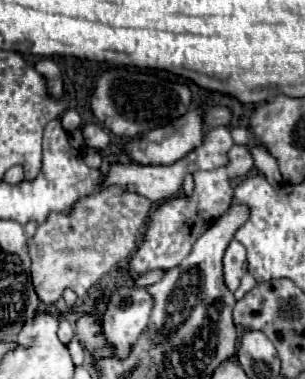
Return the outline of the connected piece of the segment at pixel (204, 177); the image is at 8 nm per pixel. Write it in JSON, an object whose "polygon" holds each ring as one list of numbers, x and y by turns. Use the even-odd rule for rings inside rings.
{"polygon":[[235,144,227,154,227,164,219,166,217,170,195,172,195,190,191,196,177,196,163,204,159,204,147,222,147,230,139,248,131,254,131,260,125,268,133,280,151,272,151,270,171,270,179,266,189,254,195,240,209,228,209,224,219,218,233,202,233,182,237,178,247,176,255,170,255,162,251,156,251,148,247,144]]}

